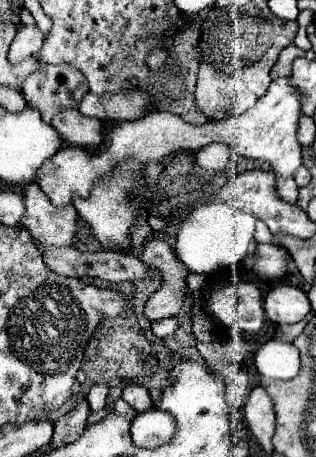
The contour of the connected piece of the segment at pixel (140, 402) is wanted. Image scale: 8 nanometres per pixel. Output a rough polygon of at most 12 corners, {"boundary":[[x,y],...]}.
{"boundary":[[128,384],[122,400],[134,410],[152,408],[148,390],[142,384]]}

